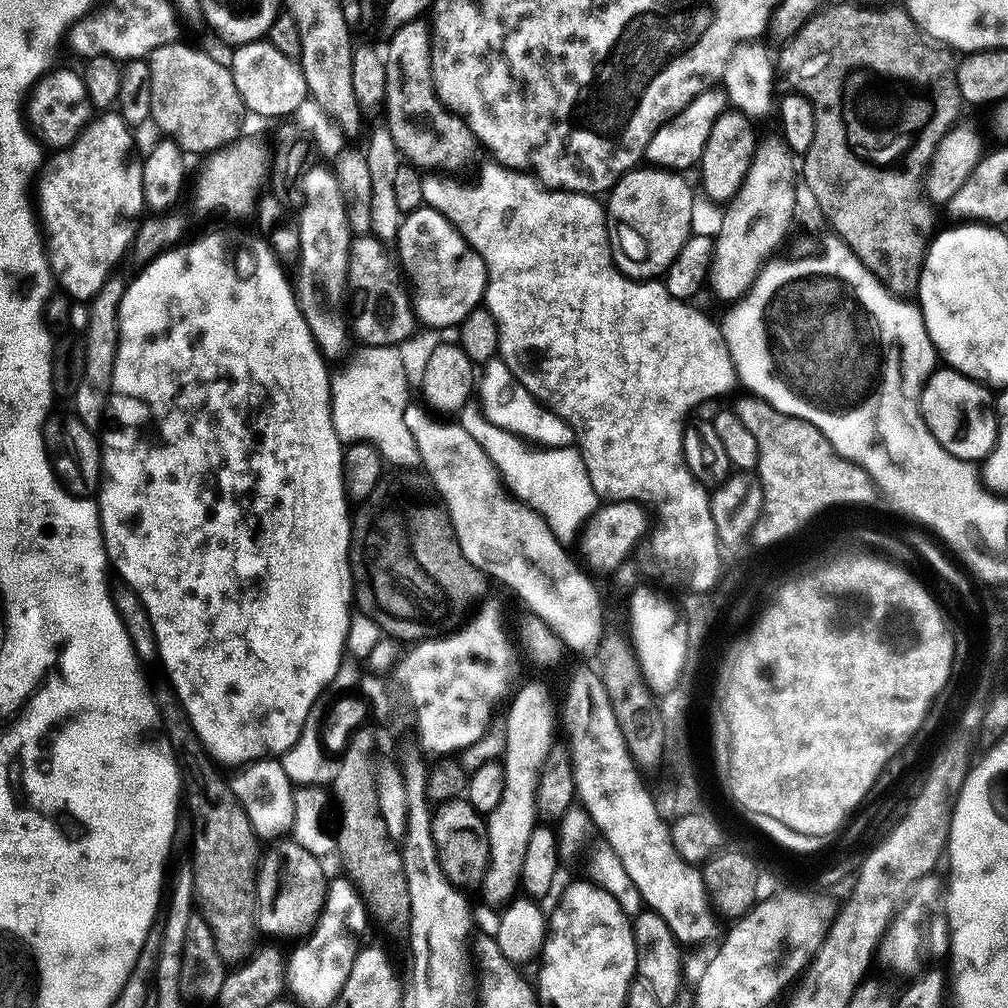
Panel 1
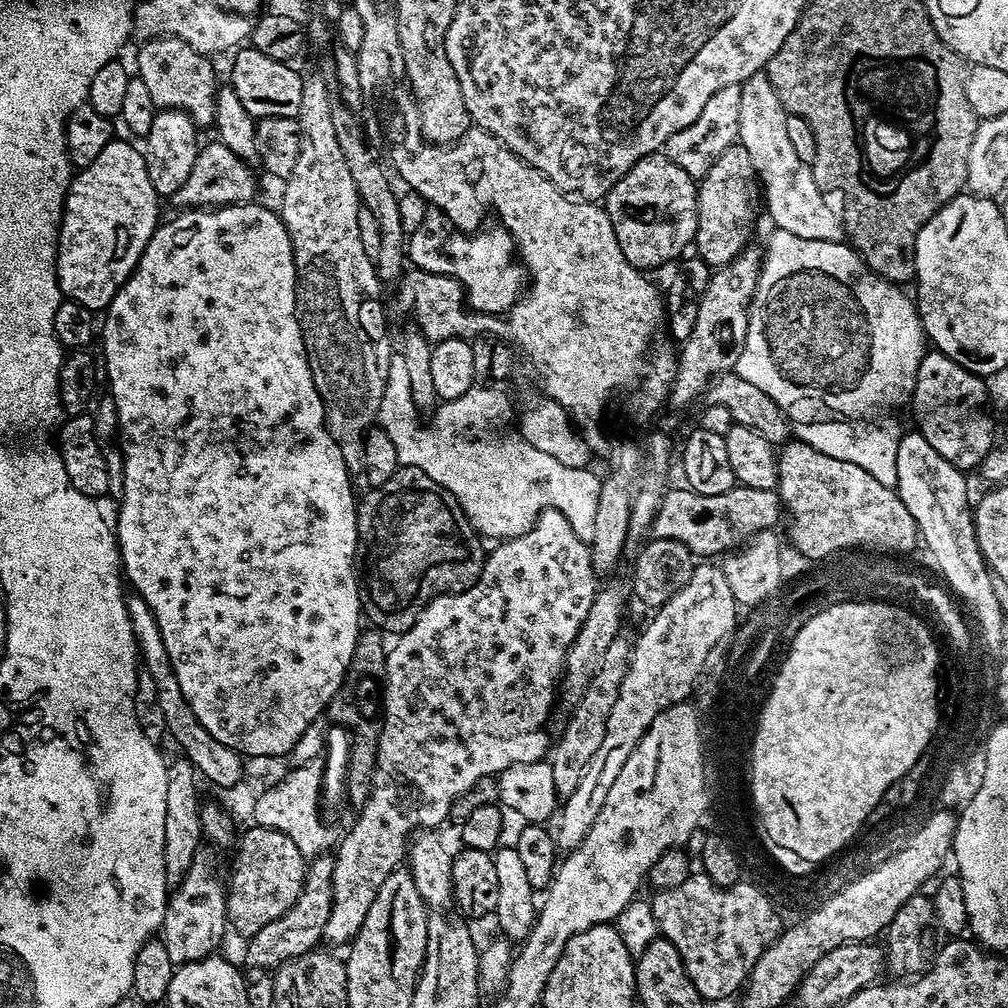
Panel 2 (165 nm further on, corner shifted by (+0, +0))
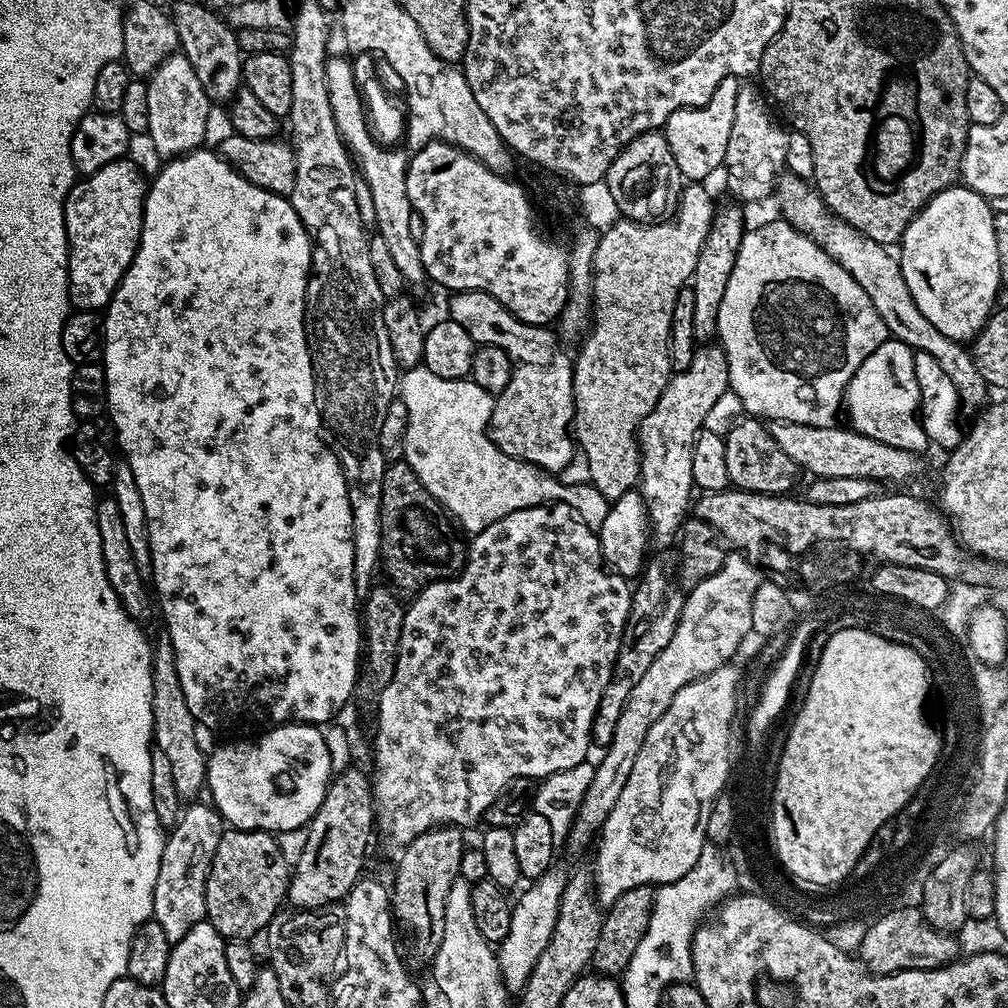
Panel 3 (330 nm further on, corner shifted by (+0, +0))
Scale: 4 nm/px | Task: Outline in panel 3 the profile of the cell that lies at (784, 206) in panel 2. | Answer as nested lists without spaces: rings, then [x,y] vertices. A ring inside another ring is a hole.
[[[789,172],[783,173],[777,179],[777,196],[781,202],[783,219],[815,241],[824,253],[839,262],[839,265],[862,286],[867,297],[874,303],[874,308],[878,310],[883,324],[887,326],[889,335],[895,340],[902,341],[904,345],[910,346],[913,351],[928,353],[937,359],[938,366],[949,375],[950,382],[958,390],[960,403],[966,412],[972,412],[976,408],[981,409],[987,401],[988,385],[977,368],[975,357],[961,341],[946,338],[922,314],[913,300],[913,295],[910,294],[905,276],[902,274],[899,257],[885,245],[874,242],[841,218],[829,213],[819,193],[800,177]]]

